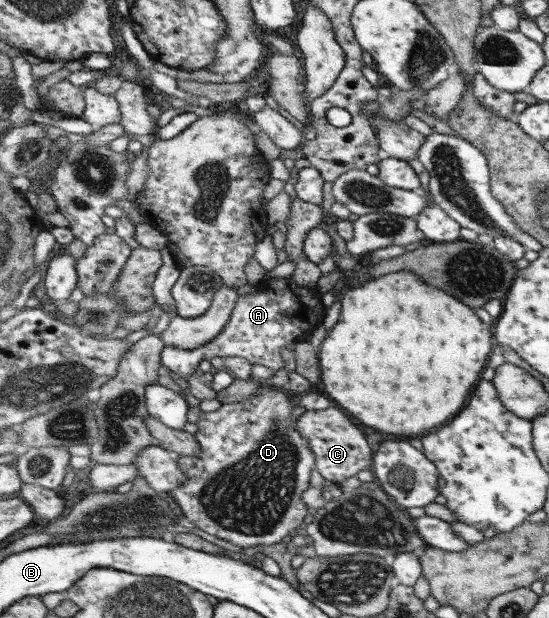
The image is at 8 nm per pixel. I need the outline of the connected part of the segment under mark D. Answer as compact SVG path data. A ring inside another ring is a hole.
M266 385L257 395L248 400L222 404L219 409L213 412L202 411L196 424L197 433L194 434L196 440L200 443L201 453L192 456L177 454L178 463L182 468L182 473L186 473L187 481L181 484L181 487L178 487L177 490L169 492L169 495L174 500L177 500L179 508L182 509L182 514L203 531L222 540L227 540L242 549L258 546L259 544L278 544L282 538L293 536L298 528L304 526L304 518L308 514L308 506L304 504L302 494L310 488L310 476L312 476L312 470L317 468L317 456L310 446L310 441L305 436L302 436L302 433L297 429L298 419L294 418L294 406L296 405L294 395L290 391L287 392L282 388Z

